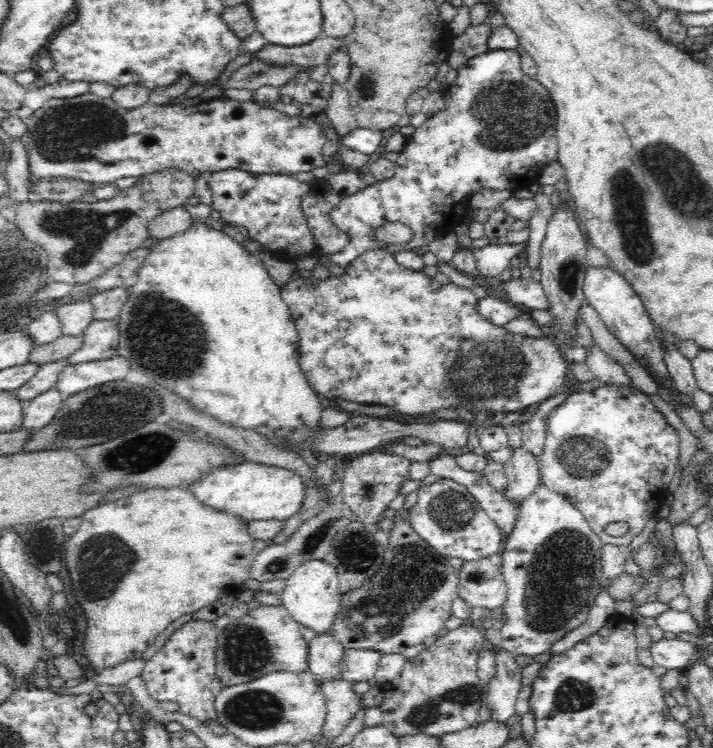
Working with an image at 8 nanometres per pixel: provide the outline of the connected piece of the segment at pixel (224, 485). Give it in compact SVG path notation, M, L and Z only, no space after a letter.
M244 462L210 470L200 480L188 484L198 500L206 506L232 512L242 519L251 520L288 520L302 506L306 483L294 469Z

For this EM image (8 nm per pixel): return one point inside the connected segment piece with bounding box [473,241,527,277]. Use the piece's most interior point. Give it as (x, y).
(491, 260)

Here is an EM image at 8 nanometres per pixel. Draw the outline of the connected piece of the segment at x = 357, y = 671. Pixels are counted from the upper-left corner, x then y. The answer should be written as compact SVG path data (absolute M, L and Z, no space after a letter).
M346 649L341 664L342 678L352 682L372 679L377 672L381 656L376 650Z

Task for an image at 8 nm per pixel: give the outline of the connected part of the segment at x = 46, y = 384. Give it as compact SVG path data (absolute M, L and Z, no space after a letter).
M66 359L40 365L36 376L32 376L28 383L15 391L18 400L22 400L25 403L35 396L44 394L44 392L54 388L54 384L58 382L60 372L68 365Z

